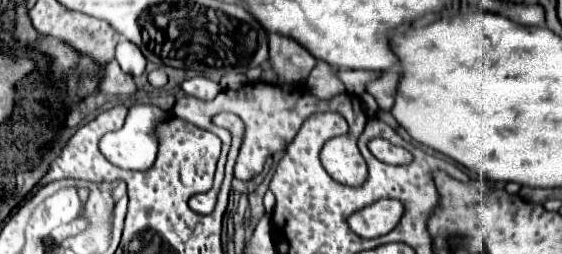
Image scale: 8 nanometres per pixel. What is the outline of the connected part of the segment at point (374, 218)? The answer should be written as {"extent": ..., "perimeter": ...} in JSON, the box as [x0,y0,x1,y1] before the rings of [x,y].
{"extent":[348,199,404,237],"perimeter":[[[380,199],[348,219],[348,225],[360,237],[380,237],[390,233],[402,219],[404,205],[398,199]]]}

